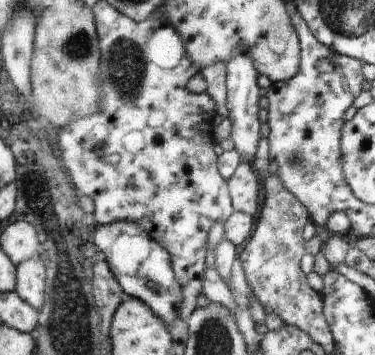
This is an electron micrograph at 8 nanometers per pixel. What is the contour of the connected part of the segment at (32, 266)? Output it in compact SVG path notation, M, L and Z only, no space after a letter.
M40 255L17 265L16 292L34 309L40 310L44 304L46 289L46 266Z

